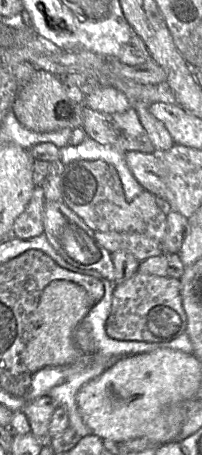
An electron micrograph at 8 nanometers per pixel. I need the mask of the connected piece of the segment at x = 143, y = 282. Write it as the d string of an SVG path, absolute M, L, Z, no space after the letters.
M138 271L128 280L116 283L106 322L106 332L110 337L140 342L168 342L184 333L186 325L180 279Z

